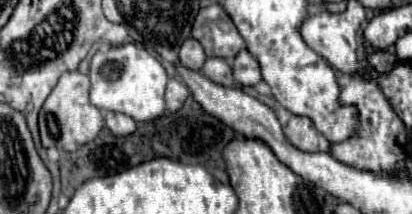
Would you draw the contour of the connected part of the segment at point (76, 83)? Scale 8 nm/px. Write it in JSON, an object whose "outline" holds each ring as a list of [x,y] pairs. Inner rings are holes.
{"outline":[[[65,72],[49,98],[45,100],[43,108],[39,110],[39,132],[41,132],[41,144],[45,148],[55,146],[67,152],[77,150],[79,146],[91,142],[97,138],[97,134],[103,128],[103,116],[101,110],[95,108],[89,102],[89,76],[81,72]]]}

